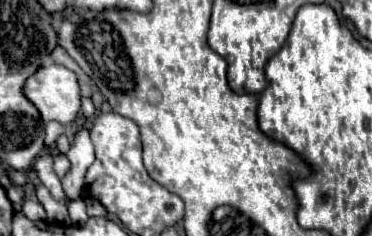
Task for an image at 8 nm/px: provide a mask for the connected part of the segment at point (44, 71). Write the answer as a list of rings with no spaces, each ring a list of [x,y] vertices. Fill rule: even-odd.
[[[60,64],[42,66],[28,78],[24,94],[40,110],[44,122],[56,120],[60,124],[72,124],[82,106],[76,74]]]

